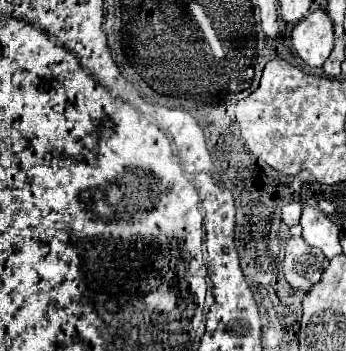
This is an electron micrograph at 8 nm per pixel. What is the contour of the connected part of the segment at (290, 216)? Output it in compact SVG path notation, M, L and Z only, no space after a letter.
M288 203L288 205L284 205L284 209L282 209L282 221L286 223L286 225L298 225L298 221L300 221L300 213L302 213L302 203Z

